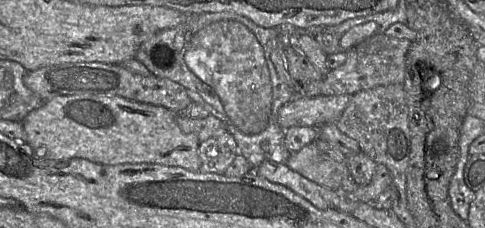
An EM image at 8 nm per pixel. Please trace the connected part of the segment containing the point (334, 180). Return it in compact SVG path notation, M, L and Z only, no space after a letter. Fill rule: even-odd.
M315 141L307 144L298 152L292 152L286 164L308 180L335 191L340 190L344 178L347 178L350 174L347 163L336 161L327 154L321 152L317 148Z

